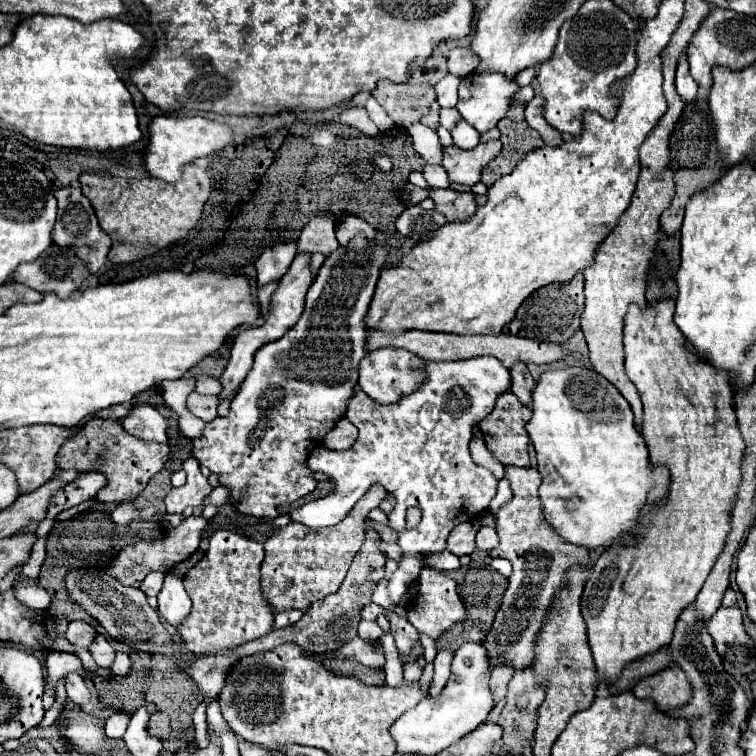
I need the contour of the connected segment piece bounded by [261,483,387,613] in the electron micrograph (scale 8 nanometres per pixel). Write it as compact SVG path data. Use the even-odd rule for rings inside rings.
M371 485L351 513L335 527L313 531L301 523L289 523L265 541L265 561L261 565L261 589L269 607L279 613L285 609L307 611L311 603L339 591L353 557L365 541L367 513L385 499L387 491L381 485Z

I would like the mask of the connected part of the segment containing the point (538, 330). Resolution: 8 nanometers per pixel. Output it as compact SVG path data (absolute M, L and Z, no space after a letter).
M573 279L569 283L551 283L547 287L537 289L521 303L521 307L517 309L517 317L505 327L505 333L535 341L565 343L579 329L581 311L583 311L583 279L581 283L573 283Z

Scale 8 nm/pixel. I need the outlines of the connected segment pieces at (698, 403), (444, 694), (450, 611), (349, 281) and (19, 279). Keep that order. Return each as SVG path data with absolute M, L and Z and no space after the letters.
M663 299L657 305L647 305L645 309L639 309L637 305L631 305L627 315L625 315L625 369L629 379L635 383L635 387L639 389L641 401L643 401L643 437L647 441L649 447L649 455L651 455L651 463L653 467L665 465L671 471L671 487L669 487L669 495L667 495L667 503L661 509L653 509L647 507L643 511L641 517L641 531L645 533L643 537L639 537L637 543L631 545L613 545L607 551L603 551L599 555L599 559L595 561L585 587L583 587L583 597L581 597L581 613L587 625L587 637L589 637L589 647L593 651L595 657L595 665L597 665L597 675L599 681L607 681L607 679L617 679L621 669L629 663L635 661L647 653L653 653L661 647L667 647L671 643L673 637L673 629L675 629L675 621L681 615L681 611L695 601L699 589L703 587L711 565L715 563L715 559L719 557L721 549L723 549L723 541L727 537L727 533L731 531L731 505L735 503L735 493L739 491L739 481L741 481L741 459L745 453L745 445L743 445L743 437L739 433L737 427L737 417L735 417L735 403L733 403L733 389L731 383L727 381L727 373L719 373L717 369L711 369L711 365L707 365L707 361L699 359L697 355L693 355L691 351L685 349L685 337L683 333L679 333L679 327L673 321L673 311L675 311L675 301L673 299Z
M463 643L453 657L451 677L445 689L431 699L423 699L413 709L403 713L391 727L391 735L397 741L397 753L435 755L449 745L457 743L463 735L471 733L487 721L487 715L495 707L493 693L489 689L489 657L481 643Z
M423 569L419 579L421 579L419 593L417 593L411 609L407 609L407 619L409 619L411 625L415 625L427 637L439 639L439 635L445 633L451 625L465 619L465 607L463 607L459 595L457 595L455 581L447 573L435 571L435 569Z
M363 233L355 235L347 247L335 249L335 253L325 259L307 291L301 319L281 339L257 349L253 369L247 373L239 393L233 397L229 415L207 423L203 435L193 441L191 457L215 473L219 483L229 489L227 505L231 505L239 515L237 519L221 519L215 515L211 523L257 525L259 519L275 519L279 517L279 505L293 503L317 487L317 483L301 483L301 461L307 461L313 447L323 443L323 437L335 427L347 409L347 399L357 385L359 361L365 355L367 329L363 319L369 311L379 271L387 261L387 255L389 245L379 243L377 239L369 241Z
M51 245L33 263L19 265L11 275L11 283L23 283L39 293L55 293L61 299L81 289L85 279L89 279L89 271L83 261L71 249L59 245Z

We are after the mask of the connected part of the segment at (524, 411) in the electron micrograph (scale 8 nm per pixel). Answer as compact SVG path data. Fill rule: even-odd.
M507 391L507 393L503 393L497 399L495 409L479 423L479 427L483 431L483 437L485 437L487 449L505 467L529 467L529 453L527 453L529 435L525 431L525 425L527 425L529 419L531 419L531 409L525 407L525 405L521 405L519 399L511 391Z

